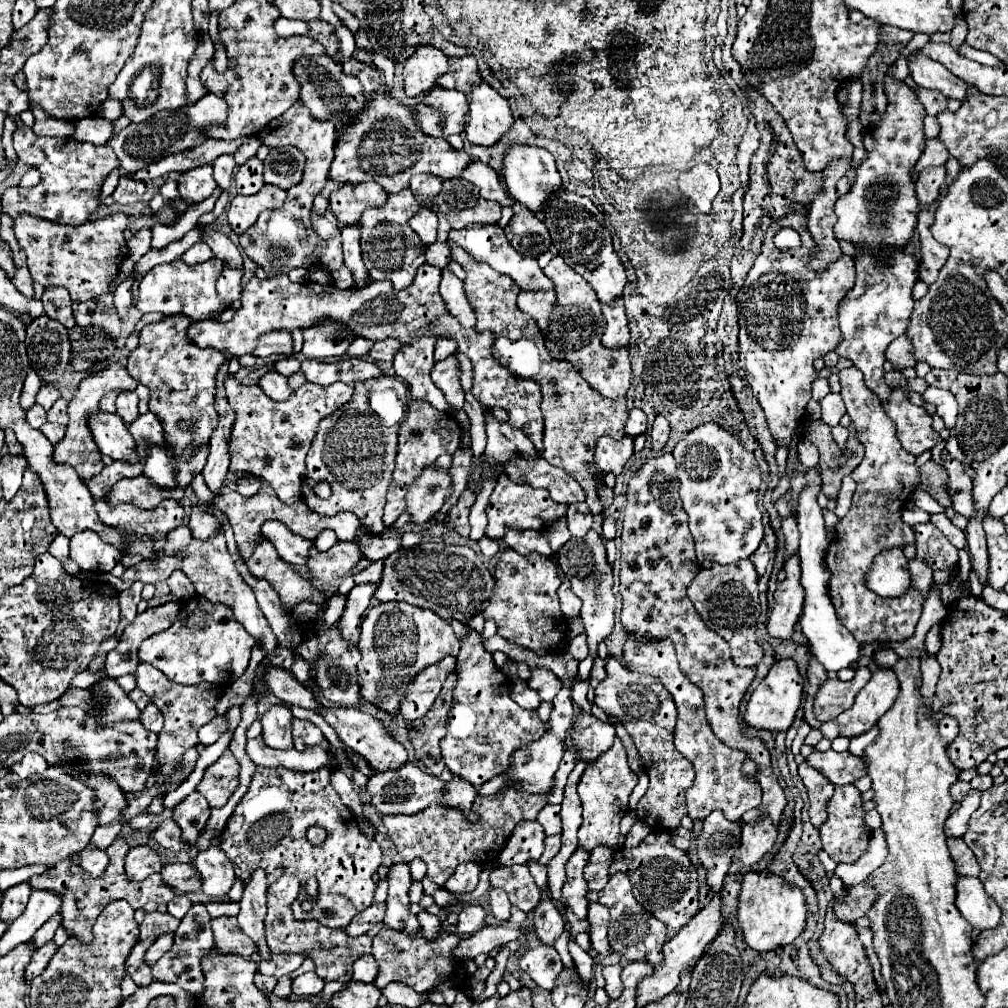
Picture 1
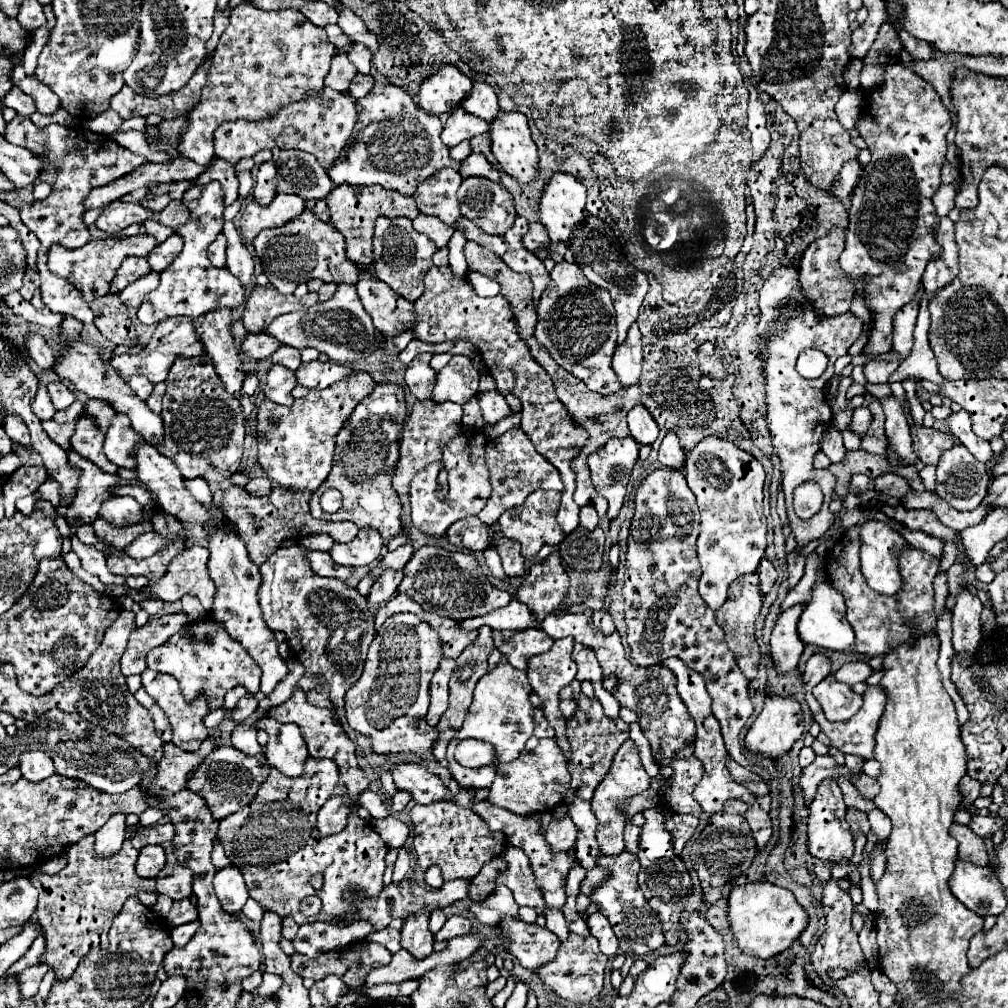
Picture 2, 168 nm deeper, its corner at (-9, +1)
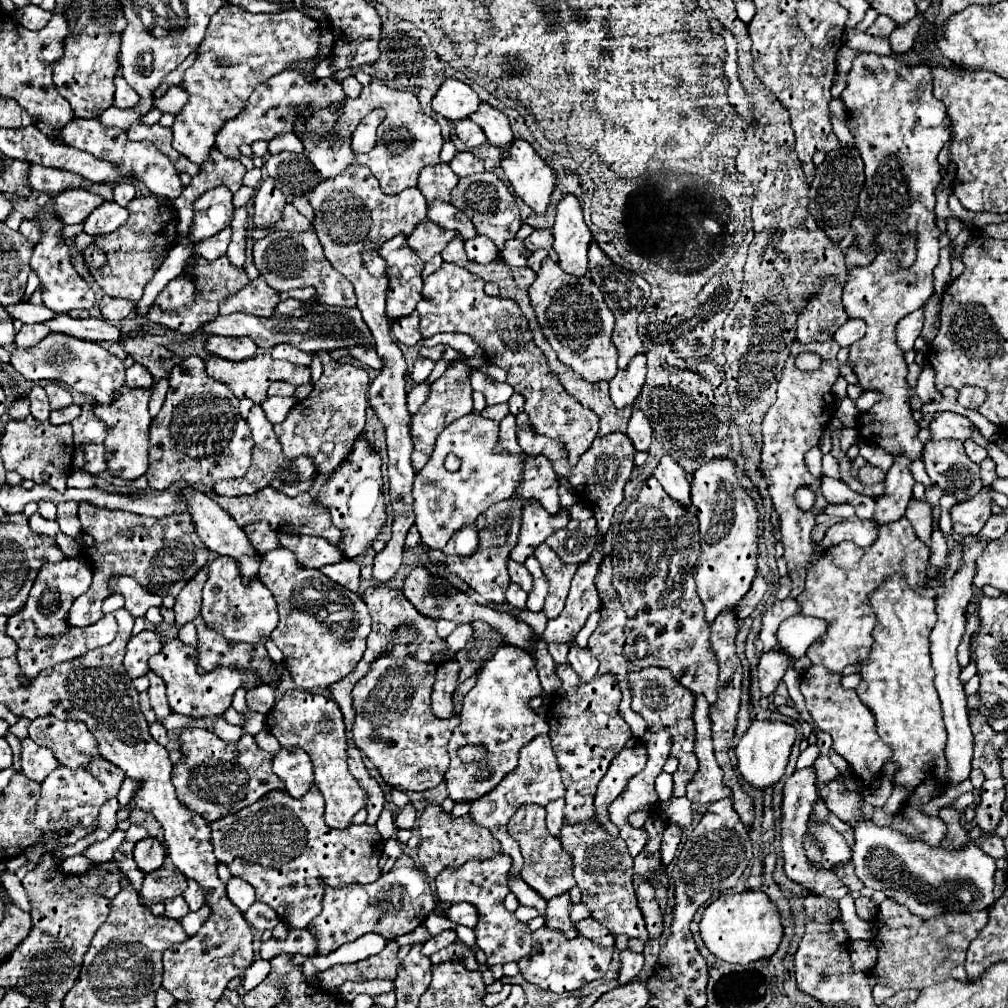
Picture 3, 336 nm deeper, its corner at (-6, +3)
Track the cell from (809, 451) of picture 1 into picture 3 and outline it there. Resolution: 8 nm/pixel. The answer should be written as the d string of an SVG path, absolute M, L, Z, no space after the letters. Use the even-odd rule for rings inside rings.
M815 446L815 448L811 448L807 454L805 454L805 464L807 464L807 468L809 468L809 472L813 474L813 476L821 476L821 450L819 450L819 446Z

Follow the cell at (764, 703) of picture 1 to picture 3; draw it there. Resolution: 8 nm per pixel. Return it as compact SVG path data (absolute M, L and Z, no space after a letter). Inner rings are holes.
M753 720L749 730L743 734L743 738L739 740L735 748L735 754L739 760L739 772L755 788L767 788L775 784L785 774L785 766L787 766L793 744L795 744L795 726L781 720L775 720L775 722Z

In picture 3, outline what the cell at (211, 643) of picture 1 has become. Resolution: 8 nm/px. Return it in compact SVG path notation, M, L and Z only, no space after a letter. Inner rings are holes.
M171 638L165 642L163 650L155 656L149 658L149 668L159 674L163 678L163 682L167 684L167 696L169 696L169 706L173 708L173 712L177 714L185 714L185 716L193 716L193 718L217 718L217 716L223 716L225 710L231 706L231 698L235 694L235 690L239 686L243 686L245 680L249 680L251 676L255 676L257 680L257 674L251 672L251 670L241 670L241 668L229 668L229 666L217 666L213 668L211 672L205 672L205 674L199 674L199 668L197 668L197 656L195 656L195 648L189 646L189 644L183 644L179 638Z

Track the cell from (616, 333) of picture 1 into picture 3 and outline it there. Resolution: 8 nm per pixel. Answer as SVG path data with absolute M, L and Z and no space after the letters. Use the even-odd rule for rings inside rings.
M635 354L629 366L619 370L615 378L609 382L613 404L617 408L623 408L625 404L633 404L641 392L643 382L645 382L645 356Z

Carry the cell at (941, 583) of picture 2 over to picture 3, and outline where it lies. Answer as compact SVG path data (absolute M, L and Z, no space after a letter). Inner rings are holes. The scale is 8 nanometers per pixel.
M935 528L933 534L931 534L929 550L931 550L931 564L933 564L939 572L943 572L943 570L947 568L949 548L947 548L947 540L945 540L945 536L939 532L939 528Z

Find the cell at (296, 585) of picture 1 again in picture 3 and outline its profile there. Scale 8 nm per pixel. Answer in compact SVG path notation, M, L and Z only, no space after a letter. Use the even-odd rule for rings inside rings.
M287 548L263 554L259 578L277 600L281 618L271 640L283 652L293 682L303 690L327 690L333 682L347 676L363 658L365 640L371 632L371 616L361 596L341 588L319 570L301 566L297 556ZM307 608L315 608L315 612Z

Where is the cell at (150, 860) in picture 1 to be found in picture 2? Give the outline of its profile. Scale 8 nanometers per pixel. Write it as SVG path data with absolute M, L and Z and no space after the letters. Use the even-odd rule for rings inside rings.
M144 846L140 850L138 862L136 862L136 874L142 878L154 878L166 864L166 854L162 846Z

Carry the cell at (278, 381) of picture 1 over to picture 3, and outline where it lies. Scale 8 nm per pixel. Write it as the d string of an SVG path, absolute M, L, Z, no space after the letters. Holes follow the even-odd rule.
M273 382L267 390L267 396L293 396L295 386L285 384L285 382Z

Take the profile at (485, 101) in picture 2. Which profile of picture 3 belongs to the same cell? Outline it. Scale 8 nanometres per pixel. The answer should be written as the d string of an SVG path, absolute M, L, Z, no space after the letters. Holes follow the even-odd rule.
M481 102L479 110L473 112L469 118L475 124L479 124L483 128L487 140L493 142L495 146L499 146L503 152L513 142L513 132L511 132L511 126L509 126L509 118L501 110L493 108L489 102Z

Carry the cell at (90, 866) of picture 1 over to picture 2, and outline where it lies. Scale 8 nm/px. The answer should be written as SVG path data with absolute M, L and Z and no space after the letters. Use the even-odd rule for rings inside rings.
M112 814L112 818L94 834L96 836L96 856L116 854L126 838L126 816Z

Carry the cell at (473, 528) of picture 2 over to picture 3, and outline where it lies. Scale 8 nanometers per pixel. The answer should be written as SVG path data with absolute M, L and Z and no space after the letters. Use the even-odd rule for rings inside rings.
M465 526L459 532L455 532L451 538L451 544L443 548L445 554L461 554L461 556L471 556L475 550L477 550L475 526Z

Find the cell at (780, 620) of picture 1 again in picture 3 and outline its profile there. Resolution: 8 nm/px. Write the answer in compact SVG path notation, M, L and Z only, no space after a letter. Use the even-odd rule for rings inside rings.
M769 650L761 654L759 660L759 682L761 682L761 694L769 696L773 694L775 686L779 684L779 680L783 678L783 674L787 672L787 668L791 666L793 658L789 658L783 650Z

